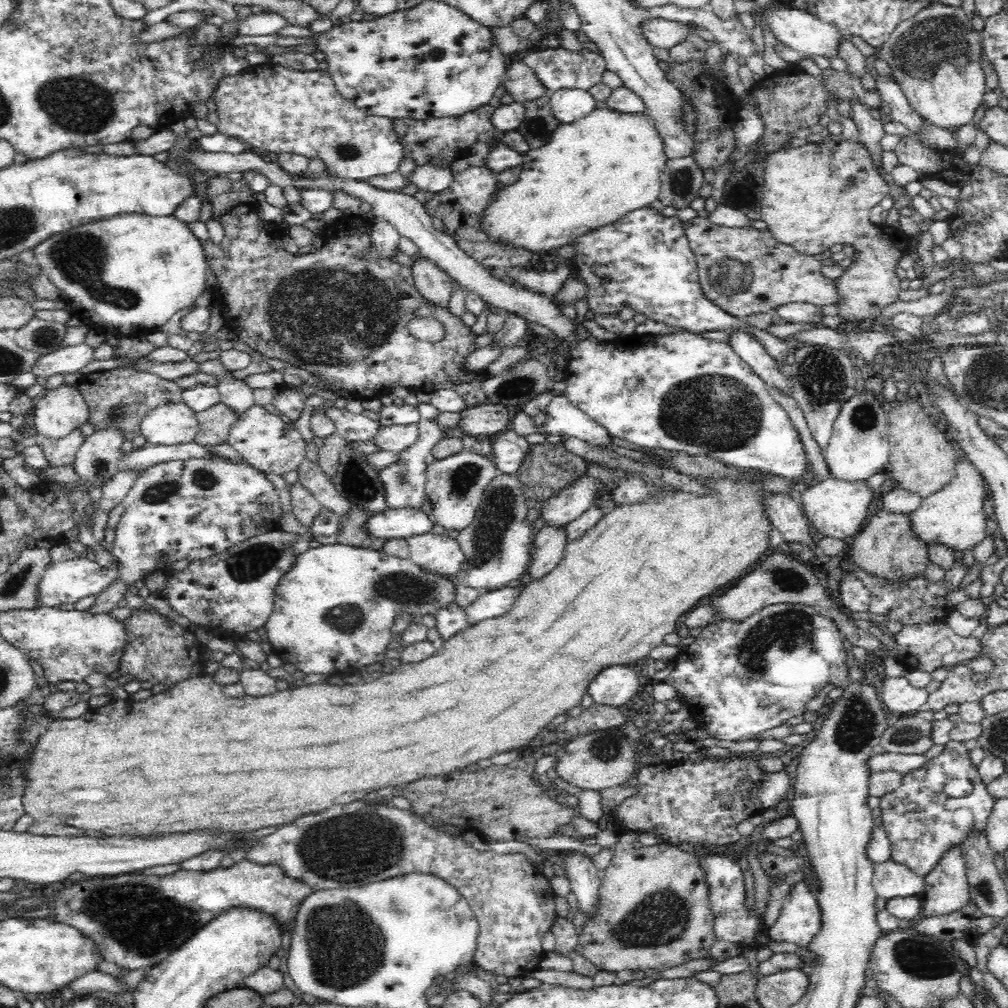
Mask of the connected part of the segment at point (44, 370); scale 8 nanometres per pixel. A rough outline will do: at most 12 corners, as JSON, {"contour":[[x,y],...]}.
{"contour":[[88,344],[64,345],[40,356],[32,374],[48,378],[79,372],[94,358]]}

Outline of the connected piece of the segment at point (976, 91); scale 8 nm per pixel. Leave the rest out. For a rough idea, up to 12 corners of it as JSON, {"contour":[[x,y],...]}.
{"contour":[[930,2],[878,48],[912,109],[956,134],[988,91],[981,33]]}

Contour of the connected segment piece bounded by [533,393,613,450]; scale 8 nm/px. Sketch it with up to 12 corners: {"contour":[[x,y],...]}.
{"contour":[[562,393],[533,417],[537,432],[613,445],[608,430]]}

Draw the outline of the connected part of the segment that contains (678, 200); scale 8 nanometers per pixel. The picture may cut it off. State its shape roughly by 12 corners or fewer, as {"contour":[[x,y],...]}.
{"contour":[[691,156],[667,160],[659,200],[687,208],[699,198],[704,170]]}

